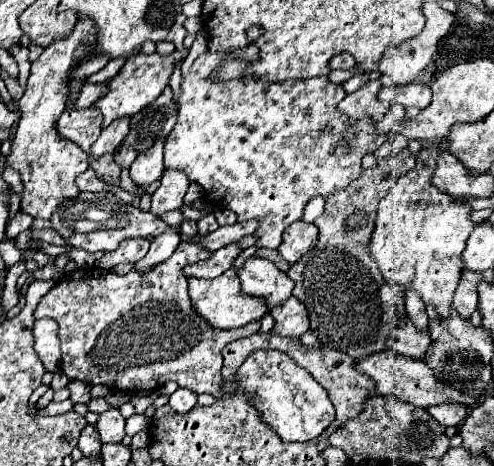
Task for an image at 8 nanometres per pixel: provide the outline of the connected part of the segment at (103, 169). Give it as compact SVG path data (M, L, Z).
M104 154L100 158L92 158L90 156L90 168L96 172L98 178L106 178L114 184L120 182L120 166L114 162L114 156L112 154Z

